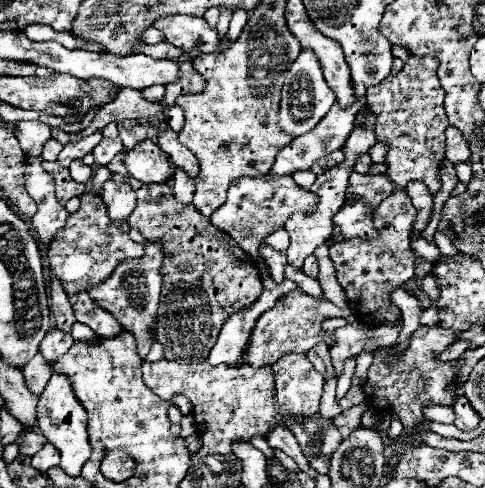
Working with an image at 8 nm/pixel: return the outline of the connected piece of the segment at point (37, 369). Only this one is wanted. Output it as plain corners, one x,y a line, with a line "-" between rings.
37,352
37,356
33,356
33,360
29,360
29,364
25,364
23,368
23,376
25,376
25,382
27,382
27,388
33,392
33,394
41,394
43,388
47,386
49,382
49,376
51,376
51,366
43,360
43,356

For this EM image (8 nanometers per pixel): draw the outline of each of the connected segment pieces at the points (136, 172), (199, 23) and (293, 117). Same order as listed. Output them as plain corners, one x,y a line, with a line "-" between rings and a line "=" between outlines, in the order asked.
143,140
135,148
127,150
123,164
129,174
143,184
163,184
175,174
175,164
171,158
151,140
=
173,14
159,18
155,28
163,30
167,42
181,48
185,56
191,52
205,52
215,54
223,50
223,40
217,34
217,28
211,28
205,18
187,16
187,14
=
303,50
295,64
287,72
287,80
281,90
281,108
279,108
279,128
281,132
297,138
309,132
311,128
317,126
317,122
329,112
331,104
335,102
333,90
327,86
323,72
319,68
319,60
313,52

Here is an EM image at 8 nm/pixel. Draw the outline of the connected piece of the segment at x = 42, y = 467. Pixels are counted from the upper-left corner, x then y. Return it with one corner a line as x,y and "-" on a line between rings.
45,444
33,458
31,458
33,468
39,472
47,472
53,466
59,466
59,450
53,444

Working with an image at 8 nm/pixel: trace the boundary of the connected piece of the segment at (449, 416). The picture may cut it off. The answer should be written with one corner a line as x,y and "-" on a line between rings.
429,404
423,408
423,414
431,422
439,422
439,424
451,424
453,422
453,408
451,406
443,408
437,404

